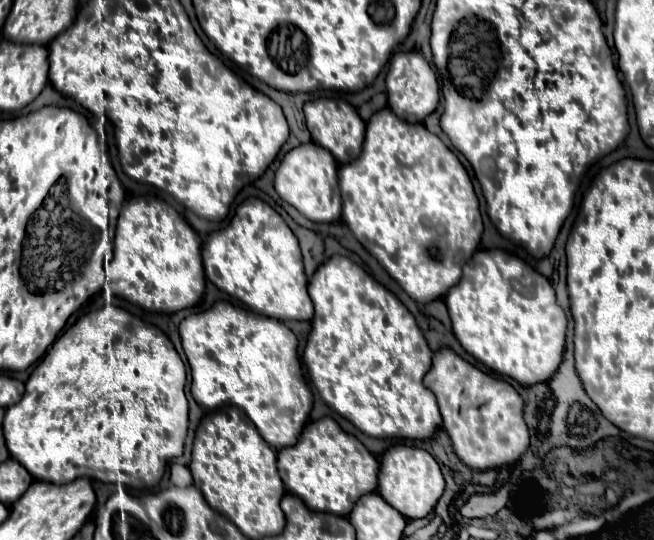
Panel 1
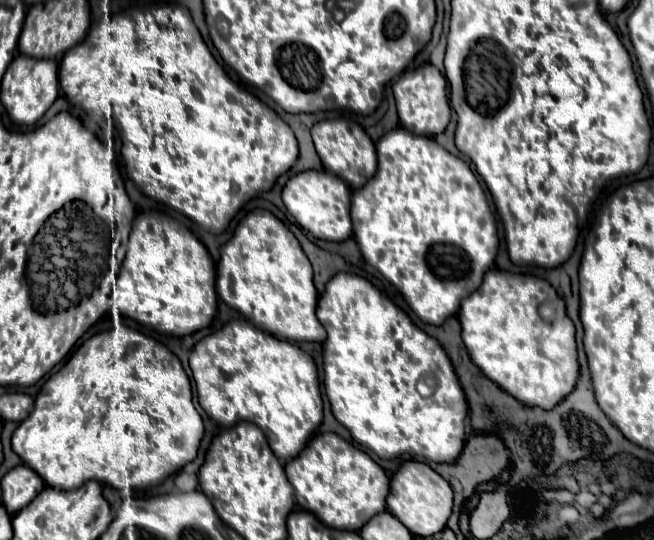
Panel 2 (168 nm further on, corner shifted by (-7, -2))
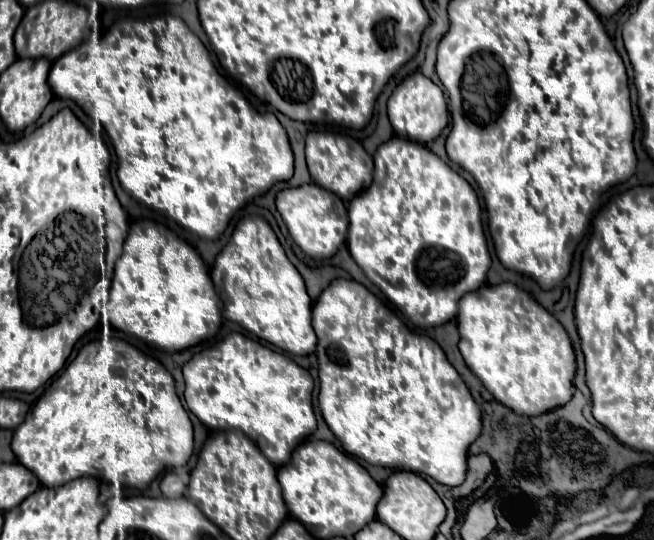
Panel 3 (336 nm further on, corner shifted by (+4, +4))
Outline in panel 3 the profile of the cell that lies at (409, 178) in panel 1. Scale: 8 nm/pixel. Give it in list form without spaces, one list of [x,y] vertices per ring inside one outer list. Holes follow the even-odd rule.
[[[394,136],[388,142],[380,144],[376,154],[374,154],[374,180],[370,184],[370,188],[366,188],[362,194],[354,196],[348,204],[348,250],[352,254],[352,258],[356,260],[356,264],[362,268],[362,272],[368,276],[368,280],[372,284],[376,284],[398,308],[400,312],[416,326],[440,326],[448,320],[452,320],[458,314],[458,300],[472,290],[478,290],[484,282],[486,282],[486,272],[490,268],[490,252],[488,252],[488,244],[486,244],[486,236],[484,236],[484,228],[482,228],[482,210],[480,210],[480,202],[478,196],[474,192],[474,188],[458,174],[454,172],[440,156],[436,156],[434,152],[430,152],[424,144]]]

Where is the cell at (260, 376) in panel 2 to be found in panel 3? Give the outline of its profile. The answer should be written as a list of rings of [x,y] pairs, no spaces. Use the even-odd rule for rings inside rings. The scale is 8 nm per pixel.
[[[232,332],[220,342],[196,352],[184,366],[182,366],[186,390],[184,398],[190,408],[198,416],[202,424],[214,430],[242,430],[250,440],[256,442],[256,446],[262,450],[262,454],[272,460],[272,464],[284,464],[288,462],[292,450],[308,438],[316,430],[316,416],[312,408],[312,386],[314,380],[308,370],[300,368],[296,362],[292,362],[288,356],[270,350],[268,346],[260,344],[258,340],[252,340],[240,332]]]

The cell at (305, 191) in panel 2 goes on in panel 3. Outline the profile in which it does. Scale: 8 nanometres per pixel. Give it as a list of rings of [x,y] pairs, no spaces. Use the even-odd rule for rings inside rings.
[[[302,184],[296,188],[284,188],[276,196],[276,208],[280,216],[284,218],[294,242],[312,258],[330,258],[338,252],[338,248],[346,242],[346,230],[348,230],[348,216],[344,202],[332,194],[330,190],[324,190],[322,186]]]

